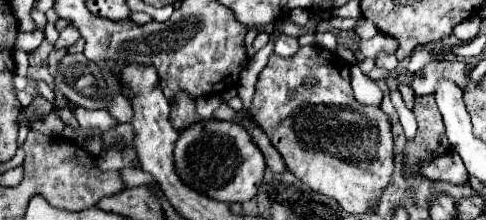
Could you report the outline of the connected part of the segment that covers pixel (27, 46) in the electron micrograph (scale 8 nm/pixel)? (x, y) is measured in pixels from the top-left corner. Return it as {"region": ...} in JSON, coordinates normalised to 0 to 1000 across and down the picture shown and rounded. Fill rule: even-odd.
{"region":[[[66,141],[66,150],[37,150],[37,177],[33,177],[33,214],[62,241],[70,232],[82,195],[91,186],[91,150],[86,141]]]}

